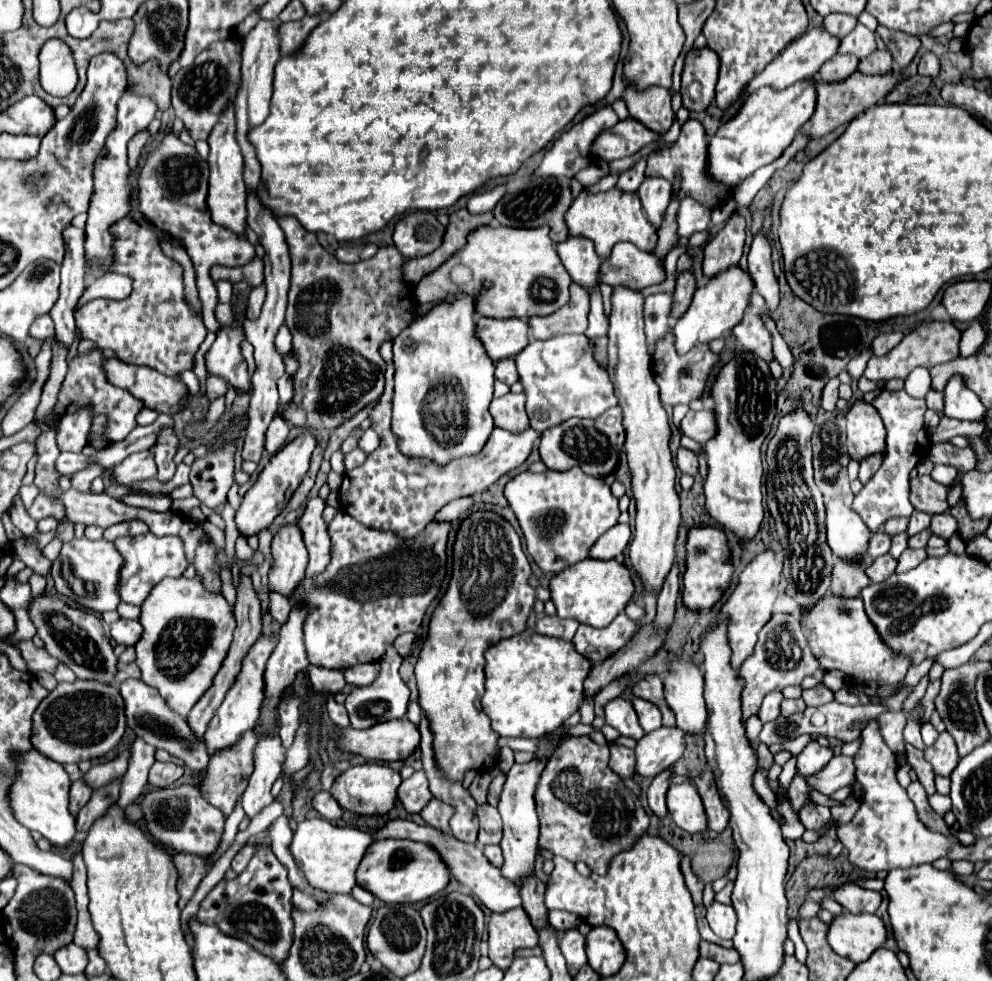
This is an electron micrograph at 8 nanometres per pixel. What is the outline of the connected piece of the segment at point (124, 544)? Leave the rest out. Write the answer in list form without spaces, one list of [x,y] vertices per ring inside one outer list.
[[[151,532],[143,534],[143,536],[135,536],[135,538],[117,538],[113,542],[119,550],[119,554],[123,556],[123,568],[119,572],[119,598],[121,602],[127,604],[135,604],[141,606],[147,598],[147,594],[151,592],[151,588],[163,580],[165,576],[181,576],[185,572],[185,568],[189,566],[187,558],[185,558],[185,550],[183,550],[183,542],[177,536],[163,536],[157,538]]]

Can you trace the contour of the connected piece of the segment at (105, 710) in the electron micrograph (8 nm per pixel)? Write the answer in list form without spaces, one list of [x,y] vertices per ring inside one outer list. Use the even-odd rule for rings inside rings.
[[[97,680],[61,682],[33,714],[33,748],[59,764],[95,760],[113,750],[125,734],[125,704],[117,688]]]

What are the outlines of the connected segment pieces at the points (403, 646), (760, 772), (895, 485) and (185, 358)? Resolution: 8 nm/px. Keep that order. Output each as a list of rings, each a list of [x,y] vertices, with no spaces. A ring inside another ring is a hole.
[[[407,632],[407,634],[397,636],[397,640],[393,642],[393,646],[395,646],[395,650],[397,650],[401,656],[407,656],[407,654],[411,652],[413,642],[415,642],[415,634],[413,634],[413,632]]]
[[[757,766],[757,772],[753,774],[753,788],[755,788],[755,792],[767,802],[770,809],[777,807],[775,792],[773,792],[771,786],[767,784],[767,770],[763,770],[761,766]]]
[[[883,390],[873,406],[879,410],[887,428],[887,446],[883,452],[881,468],[871,476],[863,490],[853,500],[853,510],[857,512],[871,532],[877,532],[893,516],[911,516],[913,506],[909,502],[909,472],[917,466],[921,456],[927,454],[929,438],[923,428],[923,414],[927,410],[925,400],[911,398],[905,390],[887,392]]]
[[[133,218],[117,220],[109,228],[113,236],[113,262],[109,266],[109,272],[125,274],[133,278],[133,292],[125,300],[91,300],[85,306],[81,306],[75,312],[75,326],[81,332],[81,338],[93,340],[99,348],[109,348],[115,352],[119,360],[125,360],[127,364],[141,364],[149,366],[165,376],[171,376],[175,380],[181,380],[181,372],[193,370],[195,364],[195,352],[199,350],[199,344],[207,336],[207,328],[203,324],[201,312],[195,312],[187,300],[183,290],[183,268],[173,258],[167,258],[159,246],[159,238],[153,230],[139,226]]]

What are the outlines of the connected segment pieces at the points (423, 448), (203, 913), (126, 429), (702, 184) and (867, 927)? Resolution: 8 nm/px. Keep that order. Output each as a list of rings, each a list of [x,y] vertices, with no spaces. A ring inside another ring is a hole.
[[[465,294],[453,302],[435,304],[393,338],[395,394],[391,428],[401,440],[401,452],[407,456],[423,456],[437,464],[447,464],[457,456],[477,454],[493,432],[489,404],[493,398],[495,364],[475,334],[475,312],[475,298]],[[441,378],[449,378],[449,388],[437,388]],[[457,382],[465,396],[461,428],[457,426]],[[431,400],[439,402],[431,404]]]
[[[257,842],[253,844],[253,848],[255,854],[245,872],[239,874],[235,880],[221,880],[201,902],[197,918],[203,924],[217,924],[221,932],[237,936],[249,942],[261,954],[283,962],[293,940],[293,920],[289,916],[293,908],[293,886],[287,880],[285,866],[277,860],[277,856],[273,856],[267,842]]]
[[[93,350],[87,356],[75,356],[69,364],[69,372],[65,376],[65,382],[59,392],[59,400],[55,406],[55,414],[61,416],[65,412],[75,412],[81,404],[93,404],[95,414],[107,414],[111,418],[111,426],[107,428],[109,440],[117,442],[123,440],[135,426],[137,426],[137,414],[141,412],[143,404],[137,400],[131,392],[125,392],[123,388],[117,388],[105,380],[105,372],[101,372],[101,352]]]
[[[685,120],[685,124],[681,126],[681,134],[679,138],[663,150],[655,150],[649,154],[647,158],[647,176],[665,176],[669,178],[669,182],[673,182],[673,172],[677,168],[681,168],[681,198],[683,196],[693,196],[695,200],[701,200],[701,204],[709,206],[709,208],[717,208],[719,204],[723,204],[729,196],[731,190],[727,186],[717,184],[715,180],[711,180],[705,172],[705,164],[707,164],[707,140],[705,140],[705,130],[701,126],[699,120]]]
[[[847,910],[833,920],[833,924],[829,926],[829,934],[827,934],[829,946],[839,956],[845,956],[845,958],[849,958],[857,964],[867,960],[877,948],[881,948],[885,944],[885,940],[887,940],[887,928],[885,928],[885,924],[879,916],[875,916],[875,914],[857,914],[857,916],[853,916]]]

